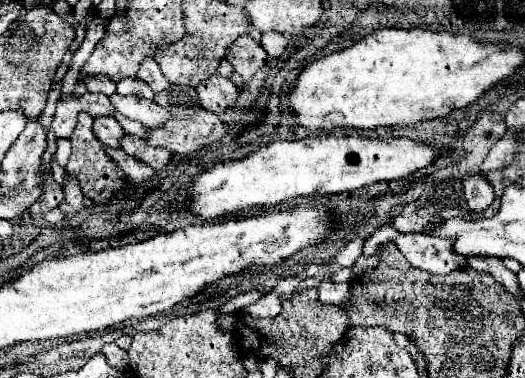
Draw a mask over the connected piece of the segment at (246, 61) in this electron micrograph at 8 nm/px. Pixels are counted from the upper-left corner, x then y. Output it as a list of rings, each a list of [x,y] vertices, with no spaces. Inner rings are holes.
[[[238,36],[226,50],[226,58],[232,64],[232,68],[244,78],[244,82],[248,82],[252,78],[252,74],[264,66],[268,54],[264,52],[264,48],[250,36]]]

